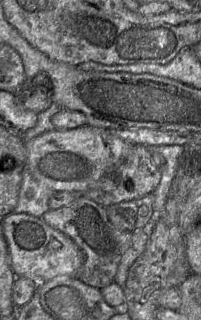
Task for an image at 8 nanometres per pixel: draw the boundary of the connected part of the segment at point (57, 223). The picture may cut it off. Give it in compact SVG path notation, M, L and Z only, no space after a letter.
M80 195L69 205L49 209L42 219L52 228L70 237L84 254L84 263L75 277L92 287L102 289L112 282L122 254L130 245L131 232L116 228L107 216L106 207Z

